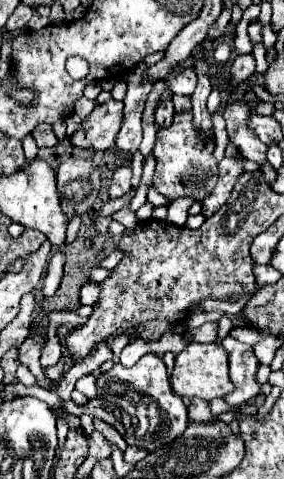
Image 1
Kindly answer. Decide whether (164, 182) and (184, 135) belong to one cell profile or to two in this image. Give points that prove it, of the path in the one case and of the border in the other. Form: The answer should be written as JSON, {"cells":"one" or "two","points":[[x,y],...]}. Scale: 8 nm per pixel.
{"cells":"one","points":[[179,146]]}

